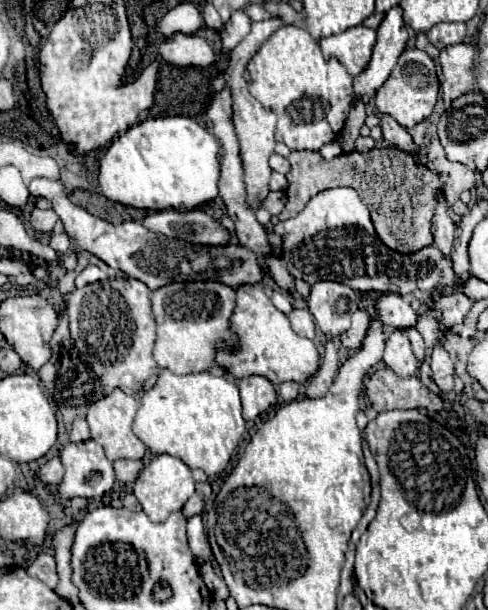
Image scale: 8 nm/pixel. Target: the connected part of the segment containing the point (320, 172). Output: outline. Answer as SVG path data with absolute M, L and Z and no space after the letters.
M374 148L364 158L364 154L354 150L332 160L322 158L318 152L292 152L288 160L292 164L292 170L286 174L290 182L286 190L288 204L280 214L280 220L288 220L302 212L308 200L320 190L350 186L368 206L376 234L388 248L398 252L416 252L418 248L432 244L430 226L434 216L434 194L442 188L442 182L408 152L398 148Z

